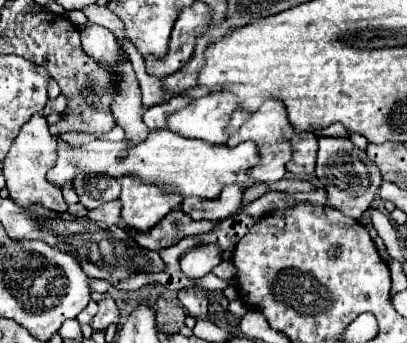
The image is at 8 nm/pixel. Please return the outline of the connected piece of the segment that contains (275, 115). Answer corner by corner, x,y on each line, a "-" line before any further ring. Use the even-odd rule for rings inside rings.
269,98
265,104
261,104
261,108
257,112
251,114
251,118
229,138
227,146
237,146
245,140
253,140
259,148
259,156
261,156
261,166
255,166
253,168
253,176
259,180
259,182
277,182
285,176
285,164
289,162
289,156
293,154
293,148
291,148
291,138
295,134
295,128
291,126
289,118
287,118
287,110
285,110
285,104
279,100
279,98

